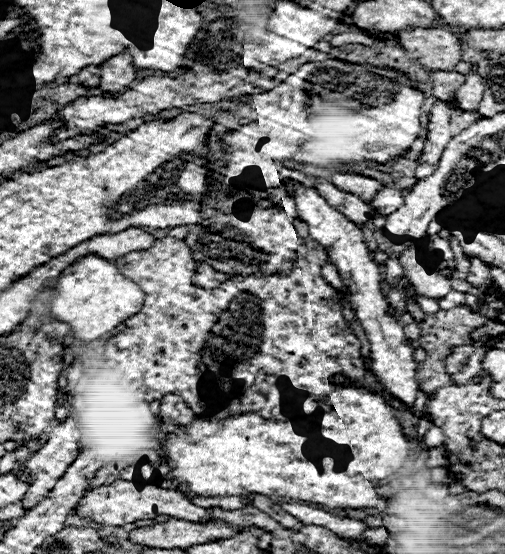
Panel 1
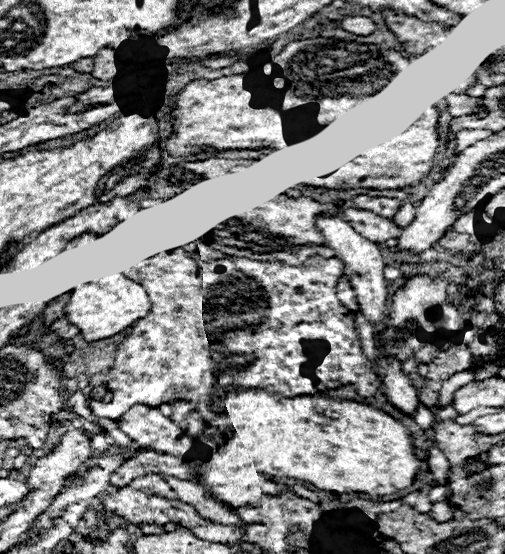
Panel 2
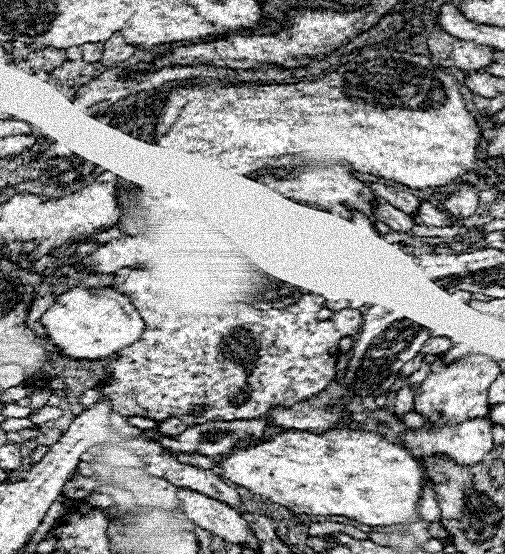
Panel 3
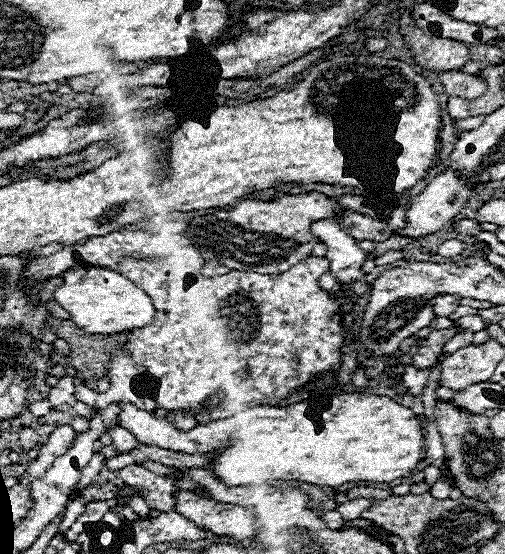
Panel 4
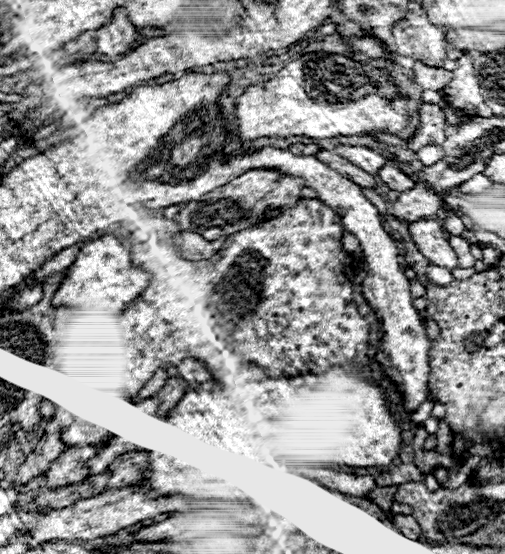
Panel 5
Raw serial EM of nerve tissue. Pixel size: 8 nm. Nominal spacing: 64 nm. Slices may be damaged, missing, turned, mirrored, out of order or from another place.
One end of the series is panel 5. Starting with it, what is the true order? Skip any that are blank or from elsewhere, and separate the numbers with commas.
5, 1, 2, 4, 3

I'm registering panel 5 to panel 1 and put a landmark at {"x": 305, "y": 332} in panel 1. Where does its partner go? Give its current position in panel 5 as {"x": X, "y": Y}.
{"x": 311, "y": 285}

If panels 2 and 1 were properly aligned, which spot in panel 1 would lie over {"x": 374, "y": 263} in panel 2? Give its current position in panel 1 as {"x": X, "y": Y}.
{"x": 360, "y": 247}

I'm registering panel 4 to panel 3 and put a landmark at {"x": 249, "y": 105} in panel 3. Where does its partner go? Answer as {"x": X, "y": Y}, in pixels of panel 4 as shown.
{"x": 229, "y": 127}

